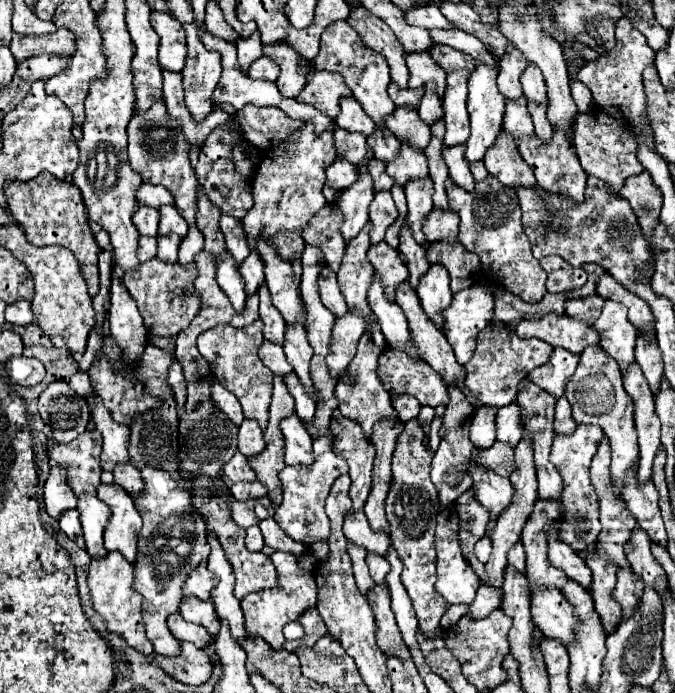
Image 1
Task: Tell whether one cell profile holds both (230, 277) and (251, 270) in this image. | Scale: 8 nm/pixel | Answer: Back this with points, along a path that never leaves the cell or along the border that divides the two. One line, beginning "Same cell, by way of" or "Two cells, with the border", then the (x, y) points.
Two cells, with the border (239, 267), (240, 274), (242, 275), (242, 278), (245, 282), (244, 290), (247, 297)

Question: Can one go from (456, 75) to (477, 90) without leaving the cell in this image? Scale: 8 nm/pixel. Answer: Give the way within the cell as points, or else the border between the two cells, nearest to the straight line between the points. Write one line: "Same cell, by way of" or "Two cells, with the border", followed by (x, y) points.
Two cells, with the border (465, 145), (471, 134), (469, 112), (467, 109), (467, 83), (470, 74), (472, 74), (472, 72), (477, 68), (478, 64)

